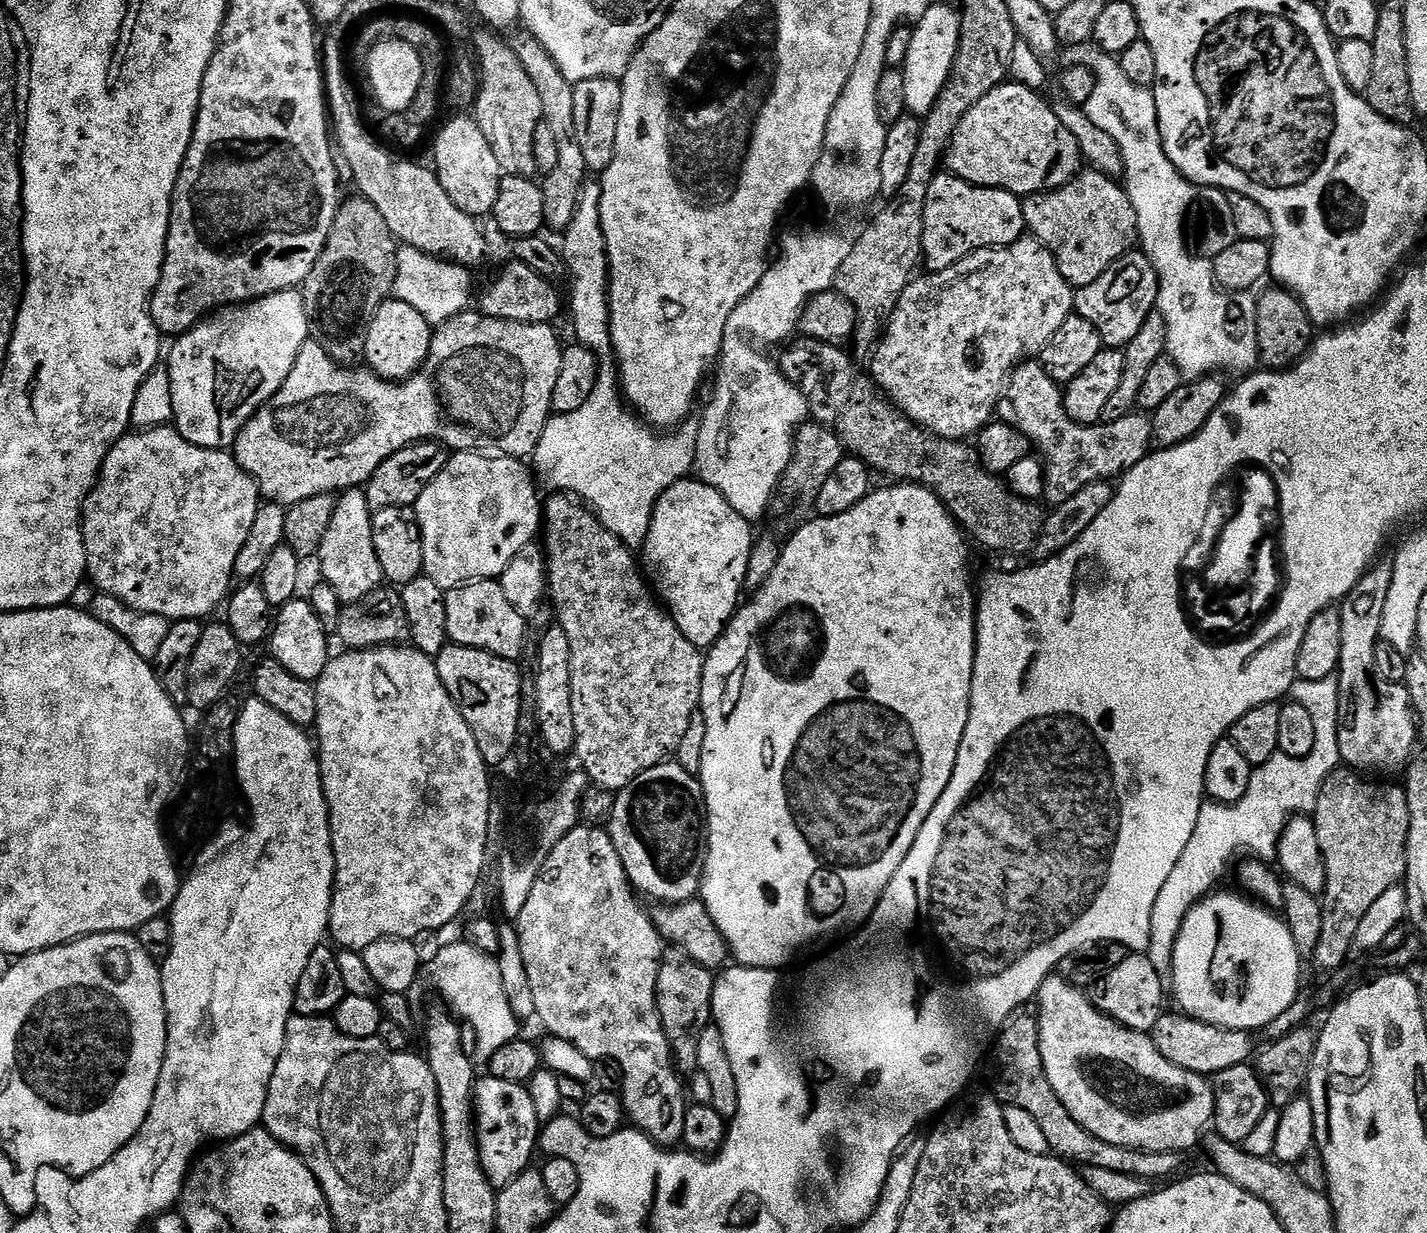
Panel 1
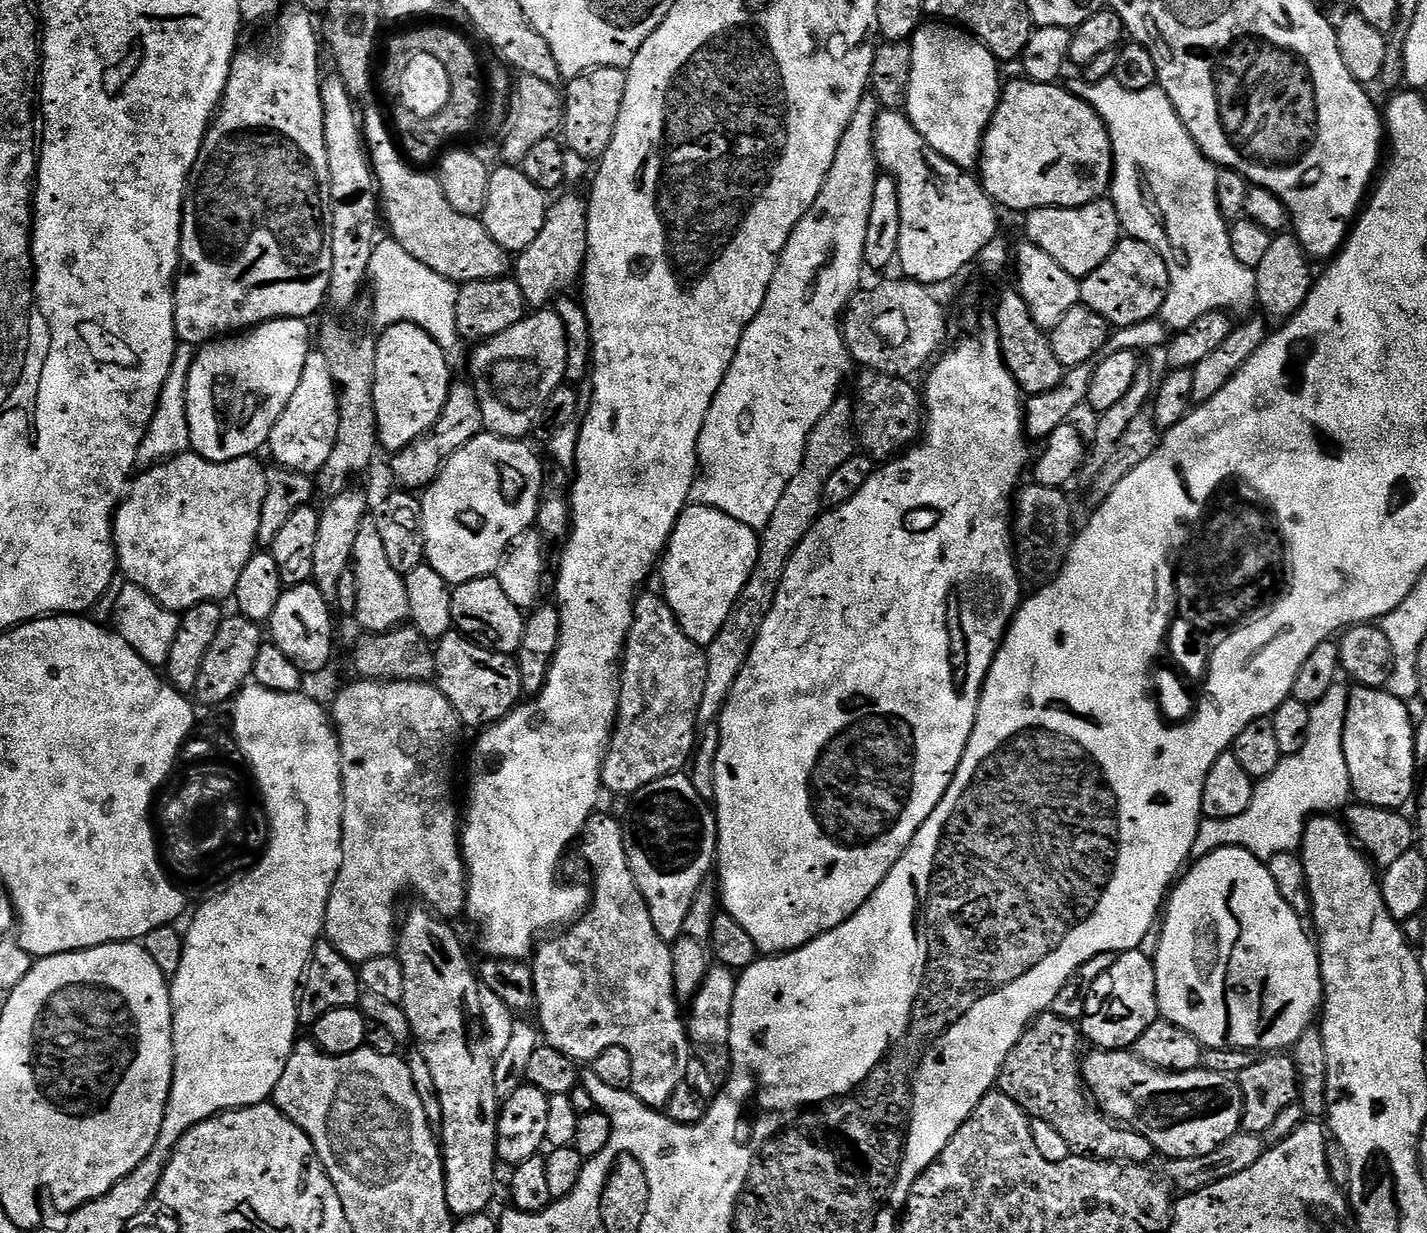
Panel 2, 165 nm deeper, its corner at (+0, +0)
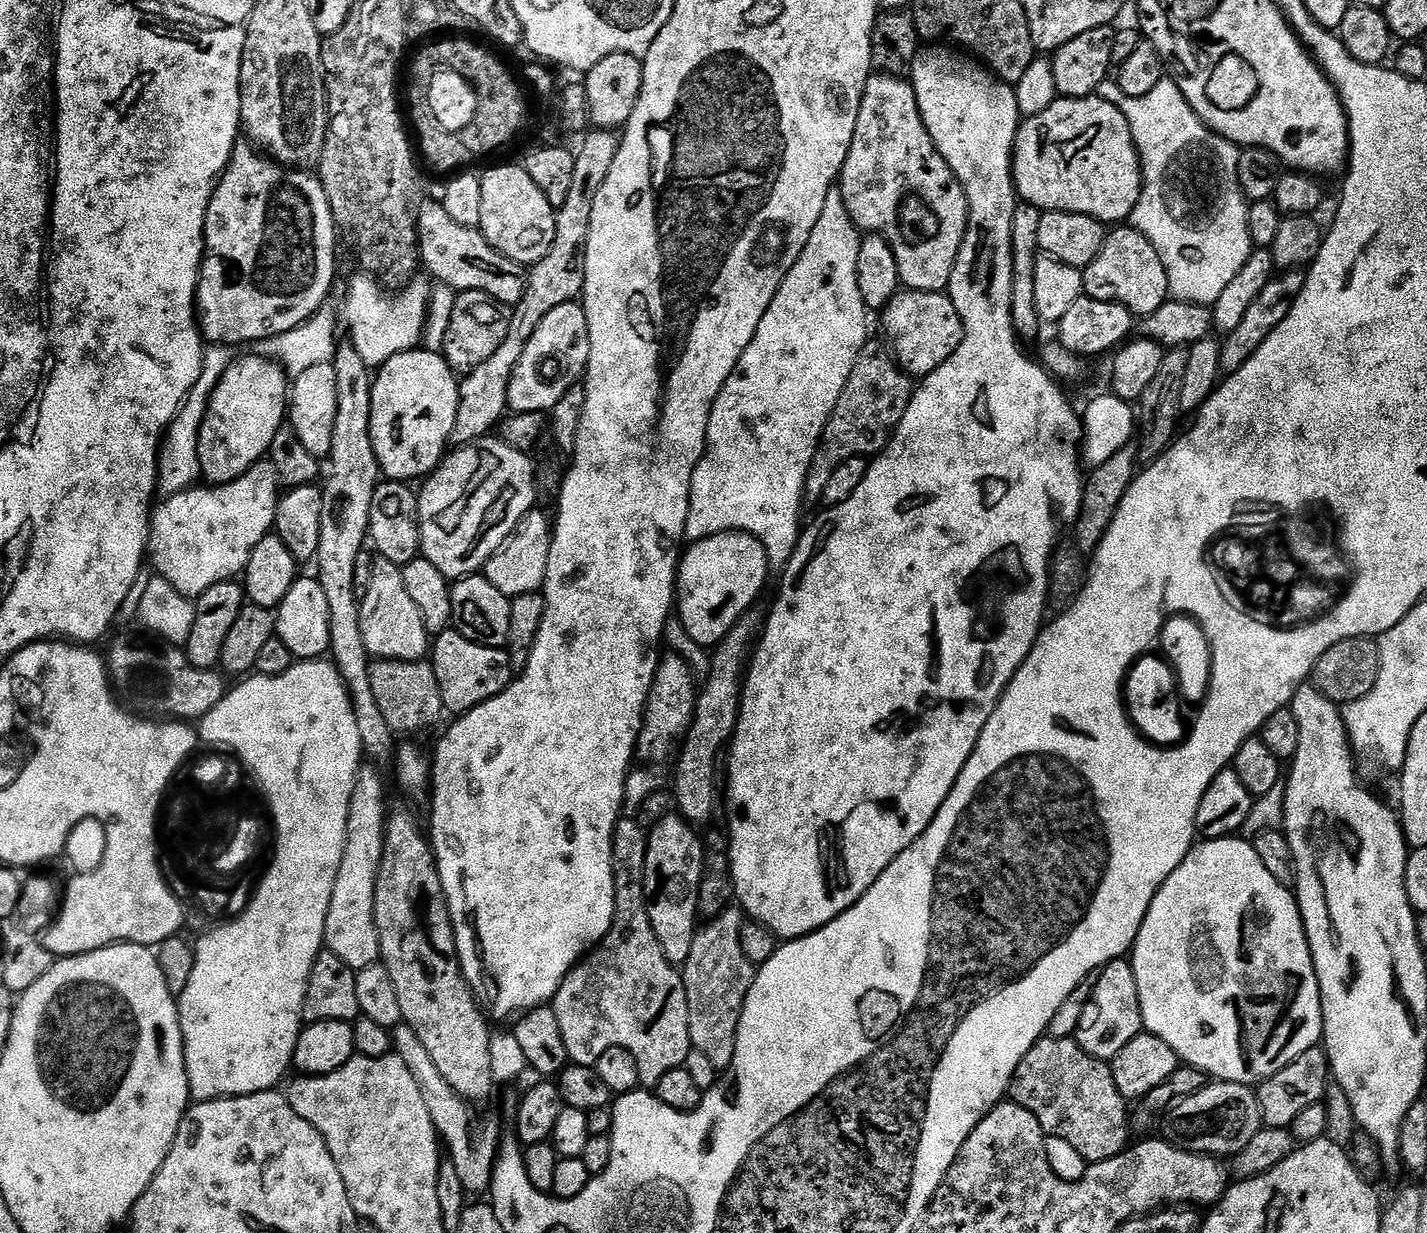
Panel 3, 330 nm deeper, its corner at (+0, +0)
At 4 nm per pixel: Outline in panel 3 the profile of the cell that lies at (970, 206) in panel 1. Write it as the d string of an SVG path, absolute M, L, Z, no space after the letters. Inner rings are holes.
M883 74L868 77L838 190L856 227L868 234L883 234L891 244L905 289L947 289L968 229L968 203L922 122L918 98L907 79Z

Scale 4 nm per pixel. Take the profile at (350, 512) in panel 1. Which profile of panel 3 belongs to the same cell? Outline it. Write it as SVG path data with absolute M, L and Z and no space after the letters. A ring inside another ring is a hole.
M377 559L372 565L370 586L366 598L358 601L360 606L360 626L362 642L369 657L376 660L424 660L430 652L430 637L418 614L418 606L406 594L406 584L402 582L401 565L388 560Z

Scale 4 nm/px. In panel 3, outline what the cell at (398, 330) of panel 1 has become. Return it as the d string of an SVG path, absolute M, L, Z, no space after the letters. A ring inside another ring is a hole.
M419 346L412 351L394 354L379 367L372 382L370 438L378 466L388 480L419 481L440 467L440 462L446 455L444 447L449 447L452 439L459 401L460 380L439 352L428 352Z

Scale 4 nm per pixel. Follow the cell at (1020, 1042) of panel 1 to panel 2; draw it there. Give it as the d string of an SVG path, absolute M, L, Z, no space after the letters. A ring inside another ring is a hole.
M1051 1010L1041 1012L1028 1025L1022 1038L1018 1038L1014 1050L1010 1050L1006 1062L1000 1067L999 1091L1007 1094L1032 1120L1041 1120L1052 1126L1066 1140L1066 1146L1075 1155L1089 1156L1091 1160L1109 1160L1112 1164L1147 1165L1148 1159L1154 1156L1151 1142L1132 1128L1123 1127L1109 1120L1097 1111L1093 1101L1086 1095L1082 1087L1082 1068L1078 1063L1078 1057L1081 1055L1080 1044L1082 1045L1082 1033L1073 1021L1062 1018Z

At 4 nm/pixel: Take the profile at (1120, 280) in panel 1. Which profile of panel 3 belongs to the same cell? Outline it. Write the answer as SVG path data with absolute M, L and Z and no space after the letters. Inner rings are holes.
M1131 226L1113 227L1104 237L1098 258L1094 258L1083 273L1085 296L1102 302L1118 302L1136 318L1154 314L1154 310L1164 305L1170 296L1166 270L1162 258L1158 258L1158 250L1154 250L1148 239Z

